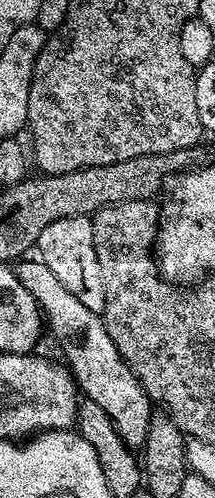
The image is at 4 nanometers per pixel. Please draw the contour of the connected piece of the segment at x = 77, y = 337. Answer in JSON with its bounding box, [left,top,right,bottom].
[16,258,152,449]

